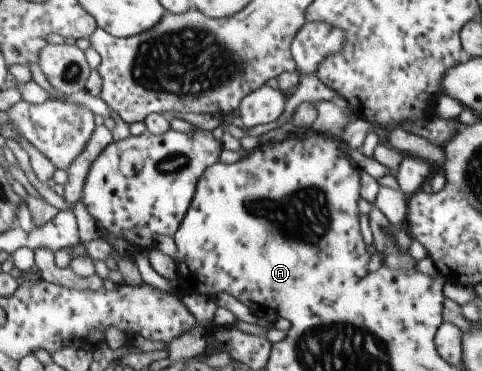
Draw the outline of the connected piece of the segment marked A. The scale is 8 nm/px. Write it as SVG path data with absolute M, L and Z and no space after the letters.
M310 129L308 136L305 137L294 135L294 137L289 137L280 142L260 144L234 164L224 164L218 160L212 166L209 166L198 178L190 206L172 236L176 247L174 259L177 273L180 275L178 282L185 279L190 280L190 282L204 282L206 285L215 283L219 292L227 292L257 317L284 318L290 323L312 315L318 312L321 306L334 302L334 299L340 297L367 274L366 266L368 266L371 255L366 253L367 245L364 244L358 229L359 172L352 162L348 162L347 152L348 147L339 138L323 136L320 132Z

